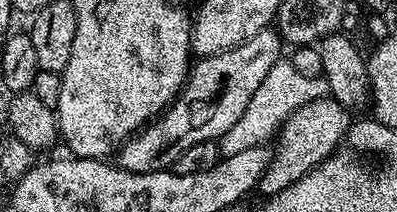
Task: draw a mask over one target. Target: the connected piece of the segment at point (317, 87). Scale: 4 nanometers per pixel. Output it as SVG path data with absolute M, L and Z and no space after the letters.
M280 59L269 70L237 123L218 139L217 144L222 156L235 156L236 153L243 153L246 149L264 146L276 136L291 113L313 100L326 98L329 94L328 82L323 76L306 77L295 69L289 59Z

